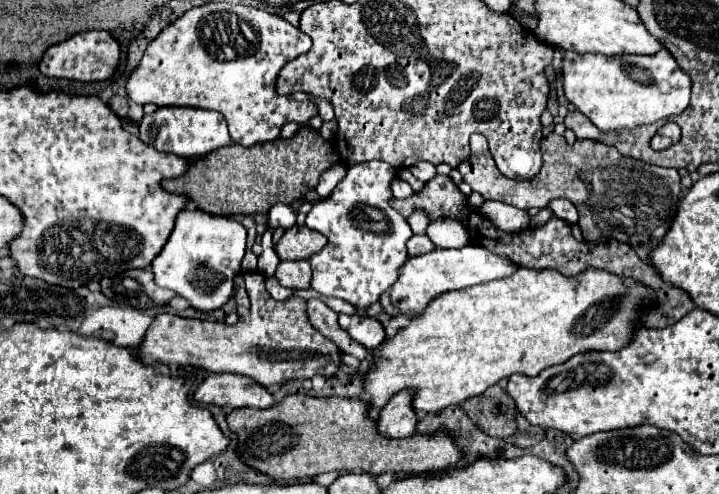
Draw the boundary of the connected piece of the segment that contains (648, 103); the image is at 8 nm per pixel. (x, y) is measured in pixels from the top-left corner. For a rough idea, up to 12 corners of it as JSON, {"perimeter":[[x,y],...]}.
{"perimeter":[[565,53],[565,97],[601,131],[689,107],[691,77],[657,55]]}

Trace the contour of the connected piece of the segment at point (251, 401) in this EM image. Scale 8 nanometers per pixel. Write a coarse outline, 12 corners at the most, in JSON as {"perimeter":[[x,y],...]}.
{"perimeter":[[237,373],[207,375],[193,399],[265,409],[275,397]]}

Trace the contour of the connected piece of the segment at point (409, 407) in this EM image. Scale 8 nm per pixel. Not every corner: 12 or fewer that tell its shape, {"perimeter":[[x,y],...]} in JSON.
{"perimeter":[[413,389],[395,393],[379,413],[379,433],[403,439],[417,429]]}

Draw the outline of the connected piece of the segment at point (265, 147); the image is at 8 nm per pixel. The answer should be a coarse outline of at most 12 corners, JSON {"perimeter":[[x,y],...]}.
{"perimeter":[[319,131],[227,145],[163,189],[257,215],[315,189],[339,151]]}

